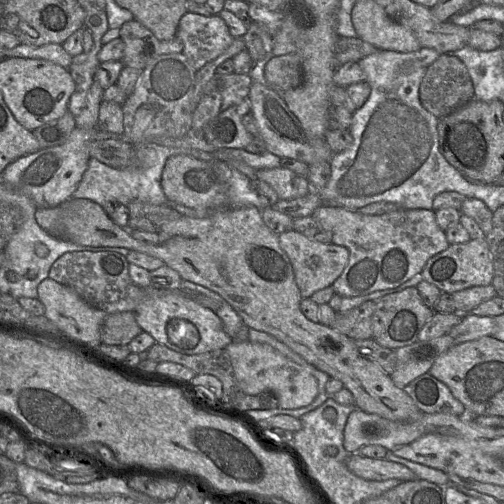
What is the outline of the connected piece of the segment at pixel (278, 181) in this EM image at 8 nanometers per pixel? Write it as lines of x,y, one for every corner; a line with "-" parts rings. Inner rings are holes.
282,166
272,169
257,169
257,178
267,182
281,200
304,197
311,193
308,179

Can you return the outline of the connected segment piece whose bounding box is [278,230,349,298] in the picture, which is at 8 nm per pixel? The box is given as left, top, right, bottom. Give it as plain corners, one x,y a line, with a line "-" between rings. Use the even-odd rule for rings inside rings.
295,230
279,234
278,239
290,260
302,298
310,298
316,291
331,286
348,264
349,250
344,246
314,241

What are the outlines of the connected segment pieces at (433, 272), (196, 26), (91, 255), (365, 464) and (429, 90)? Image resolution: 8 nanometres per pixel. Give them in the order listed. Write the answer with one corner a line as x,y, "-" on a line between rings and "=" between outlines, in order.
470,239
465,243
450,244
444,251
432,256
421,271
423,280
437,286
442,292
455,293
473,286
486,286
494,276
493,260
486,239
=
186,12
181,18
176,37
182,42
183,53
195,71
225,52
235,39
219,15
203,16
191,12
=
71,251
52,264
48,278
74,288
88,304
107,314
134,312
147,299
147,290
132,281
129,264
126,257
116,251
=
359,453
350,454
346,459
346,466
354,475
366,480
399,479
404,482
417,479
415,473
402,464
386,458
365,457
=
442,54
431,63
421,80
422,106
438,119
474,99
474,88
465,64
456,56

